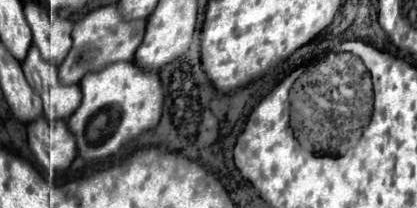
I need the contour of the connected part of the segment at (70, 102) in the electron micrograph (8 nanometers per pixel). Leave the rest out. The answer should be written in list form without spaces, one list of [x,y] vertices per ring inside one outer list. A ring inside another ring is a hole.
[[[36,46],[30,48],[26,60],[22,62],[22,68],[28,82],[38,90],[44,102],[44,116],[48,120],[66,120],[72,114],[72,110],[80,106],[80,86],[62,84],[58,78],[58,66],[52,66],[52,62],[44,60]],[[34,74],[38,76],[38,84],[34,84]]]

